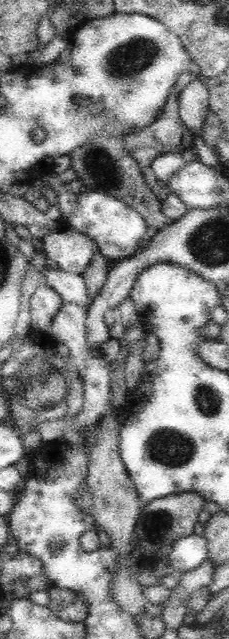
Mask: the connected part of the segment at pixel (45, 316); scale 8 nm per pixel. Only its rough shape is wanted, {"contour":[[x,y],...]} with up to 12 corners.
{"contour":[[43,282],[31,297],[32,329],[45,333],[63,301]]}

